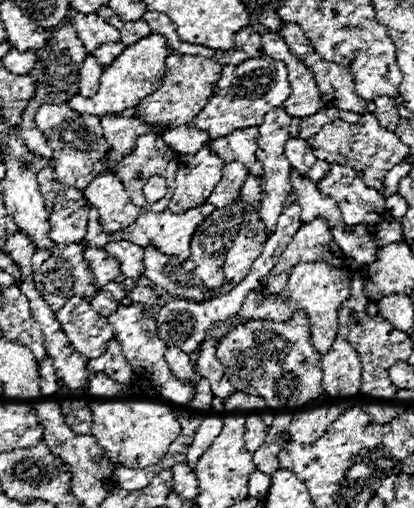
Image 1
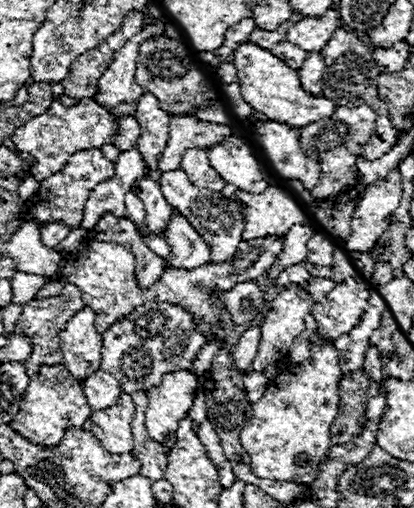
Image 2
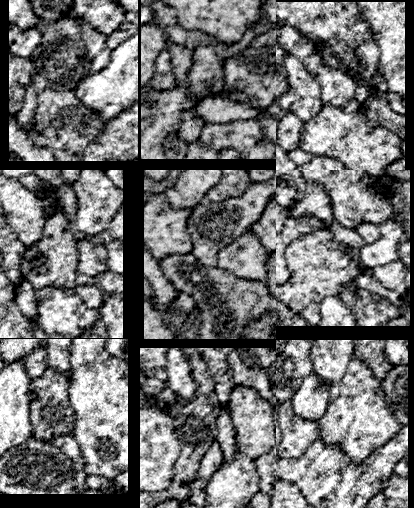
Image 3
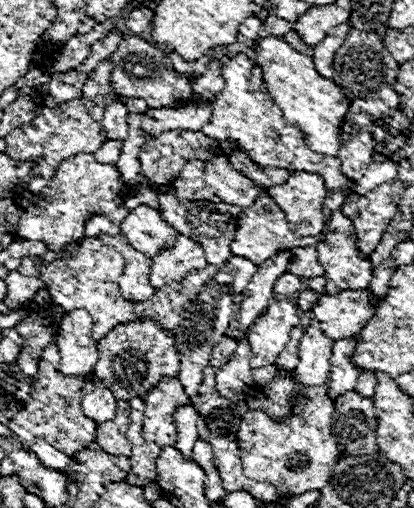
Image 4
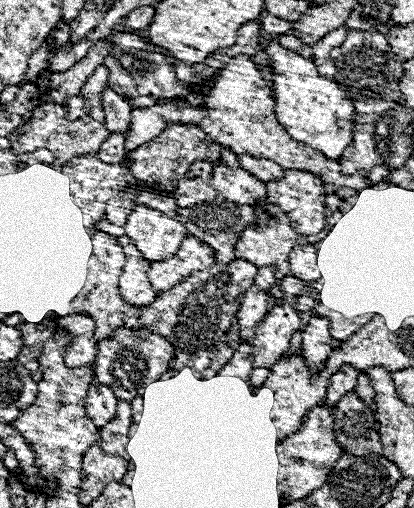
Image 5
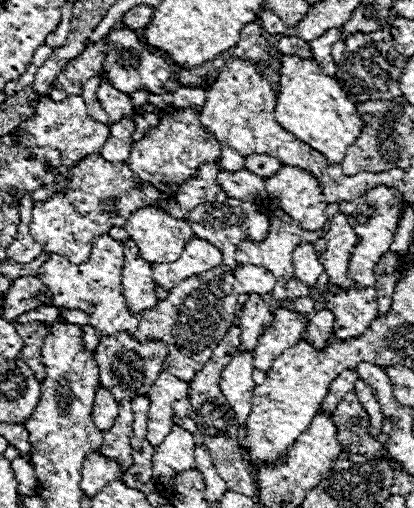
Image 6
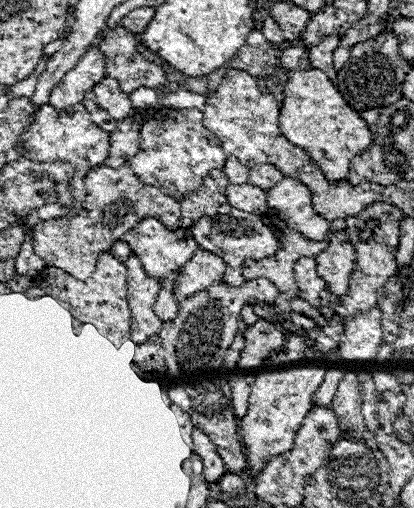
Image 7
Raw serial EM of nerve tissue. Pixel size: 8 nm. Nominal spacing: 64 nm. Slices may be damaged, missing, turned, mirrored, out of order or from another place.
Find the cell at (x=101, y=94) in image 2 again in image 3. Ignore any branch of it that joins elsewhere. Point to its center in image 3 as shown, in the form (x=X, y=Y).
(x=302, y=96)

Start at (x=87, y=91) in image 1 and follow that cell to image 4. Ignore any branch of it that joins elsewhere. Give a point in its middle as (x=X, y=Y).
(x=323, y=53)

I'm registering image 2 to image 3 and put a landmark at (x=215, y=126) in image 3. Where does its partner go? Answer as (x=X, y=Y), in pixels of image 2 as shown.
(x=218, y=125)

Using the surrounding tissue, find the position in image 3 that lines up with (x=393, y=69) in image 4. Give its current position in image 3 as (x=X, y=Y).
(x=28, y=60)

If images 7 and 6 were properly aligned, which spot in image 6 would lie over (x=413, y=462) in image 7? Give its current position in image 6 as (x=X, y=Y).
(x=413, y=472)

